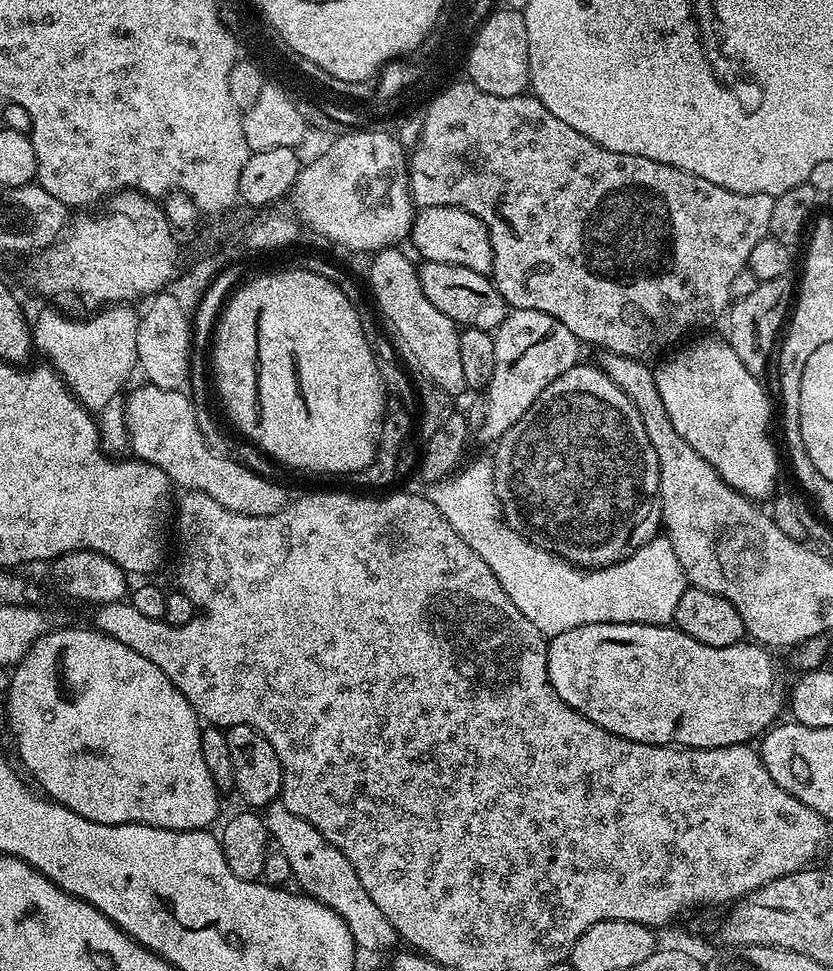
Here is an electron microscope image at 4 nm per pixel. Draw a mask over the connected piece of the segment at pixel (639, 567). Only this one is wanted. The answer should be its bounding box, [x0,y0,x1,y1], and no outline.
[426,459,686,638]

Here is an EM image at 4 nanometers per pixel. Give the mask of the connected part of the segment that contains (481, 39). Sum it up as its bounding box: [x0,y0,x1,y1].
[466,7,529,98]

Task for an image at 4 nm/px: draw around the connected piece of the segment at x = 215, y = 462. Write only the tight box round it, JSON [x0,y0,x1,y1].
[123,382,290,516]

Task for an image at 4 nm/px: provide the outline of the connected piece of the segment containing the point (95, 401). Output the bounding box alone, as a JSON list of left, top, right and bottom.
[32,304,140,412]

